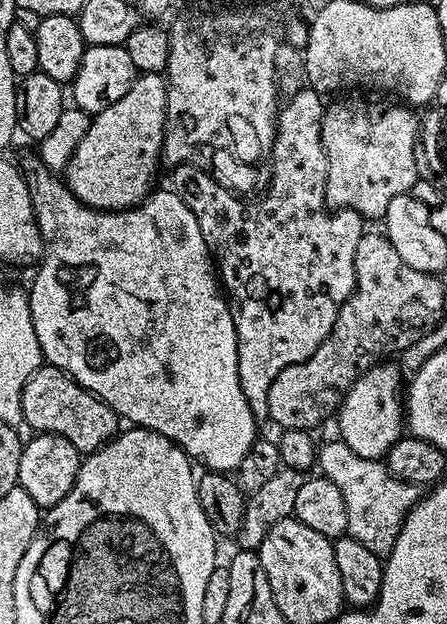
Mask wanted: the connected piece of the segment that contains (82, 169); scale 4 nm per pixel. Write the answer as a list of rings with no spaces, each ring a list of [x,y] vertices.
[[[141,72],[136,81],[106,110],[95,113],[90,122],[90,130],[78,142],[78,150],[63,169],[62,179],[68,188],[86,206],[103,212],[120,212],[124,208],[135,208],[145,196],[153,191],[156,167],[161,167],[164,150],[164,123],[168,113],[168,82],[161,73]]]

